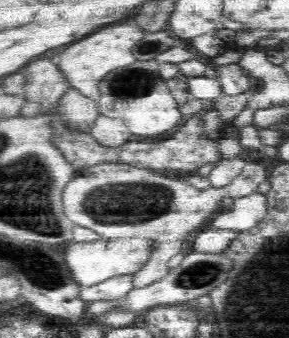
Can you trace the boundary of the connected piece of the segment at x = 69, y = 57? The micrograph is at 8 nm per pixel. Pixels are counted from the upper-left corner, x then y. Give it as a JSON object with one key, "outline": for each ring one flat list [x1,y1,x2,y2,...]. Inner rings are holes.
{"outline":[[115,22,109,24,87,38,69,44,61,54,59,54,59,68,63,71,63,76,67,79,68,85,77,89,91,100,98,101,100,92,98,84,108,75,119,67,126,67,139,61,139,55,136,54,135,48,139,40,145,36,146,30,133,22]]}

